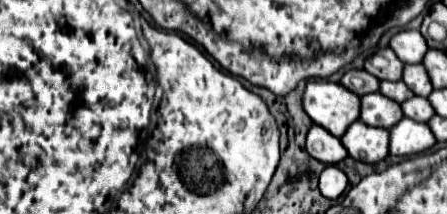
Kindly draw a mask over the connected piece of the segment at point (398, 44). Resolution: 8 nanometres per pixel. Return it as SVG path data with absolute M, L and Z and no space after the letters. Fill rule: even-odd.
M399 31L391 37L389 47L403 63L421 63L427 43L419 31Z

